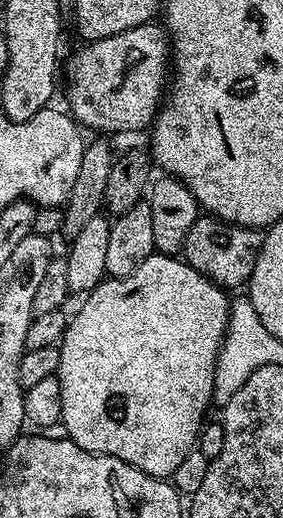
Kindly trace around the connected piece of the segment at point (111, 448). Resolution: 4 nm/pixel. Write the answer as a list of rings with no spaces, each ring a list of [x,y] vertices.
[[[154,254],[149,256],[131,275],[118,280],[106,278],[84,297],[81,309],[65,325],[65,334],[61,338],[59,354],[59,366],[56,378],[59,382],[59,390],[63,394],[63,406],[61,407],[61,424],[65,428],[64,435],[75,441],[83,450],[97,452],[101,456],[114,456],[139,470],[148,476],[162,478],[172,477],[179,462],[187,458],[189,452],[198,447],[201,429],[206,423],[205,411],[213,404],[213,383],[215,382],[215,366],[217,355],[221,349],[221,343],[225,337],[225,331],[229,325],[229,306],[231,296],[226,289],[211,282],[199,270],[195,270],[186,264],[184,259],[173,254]]]

